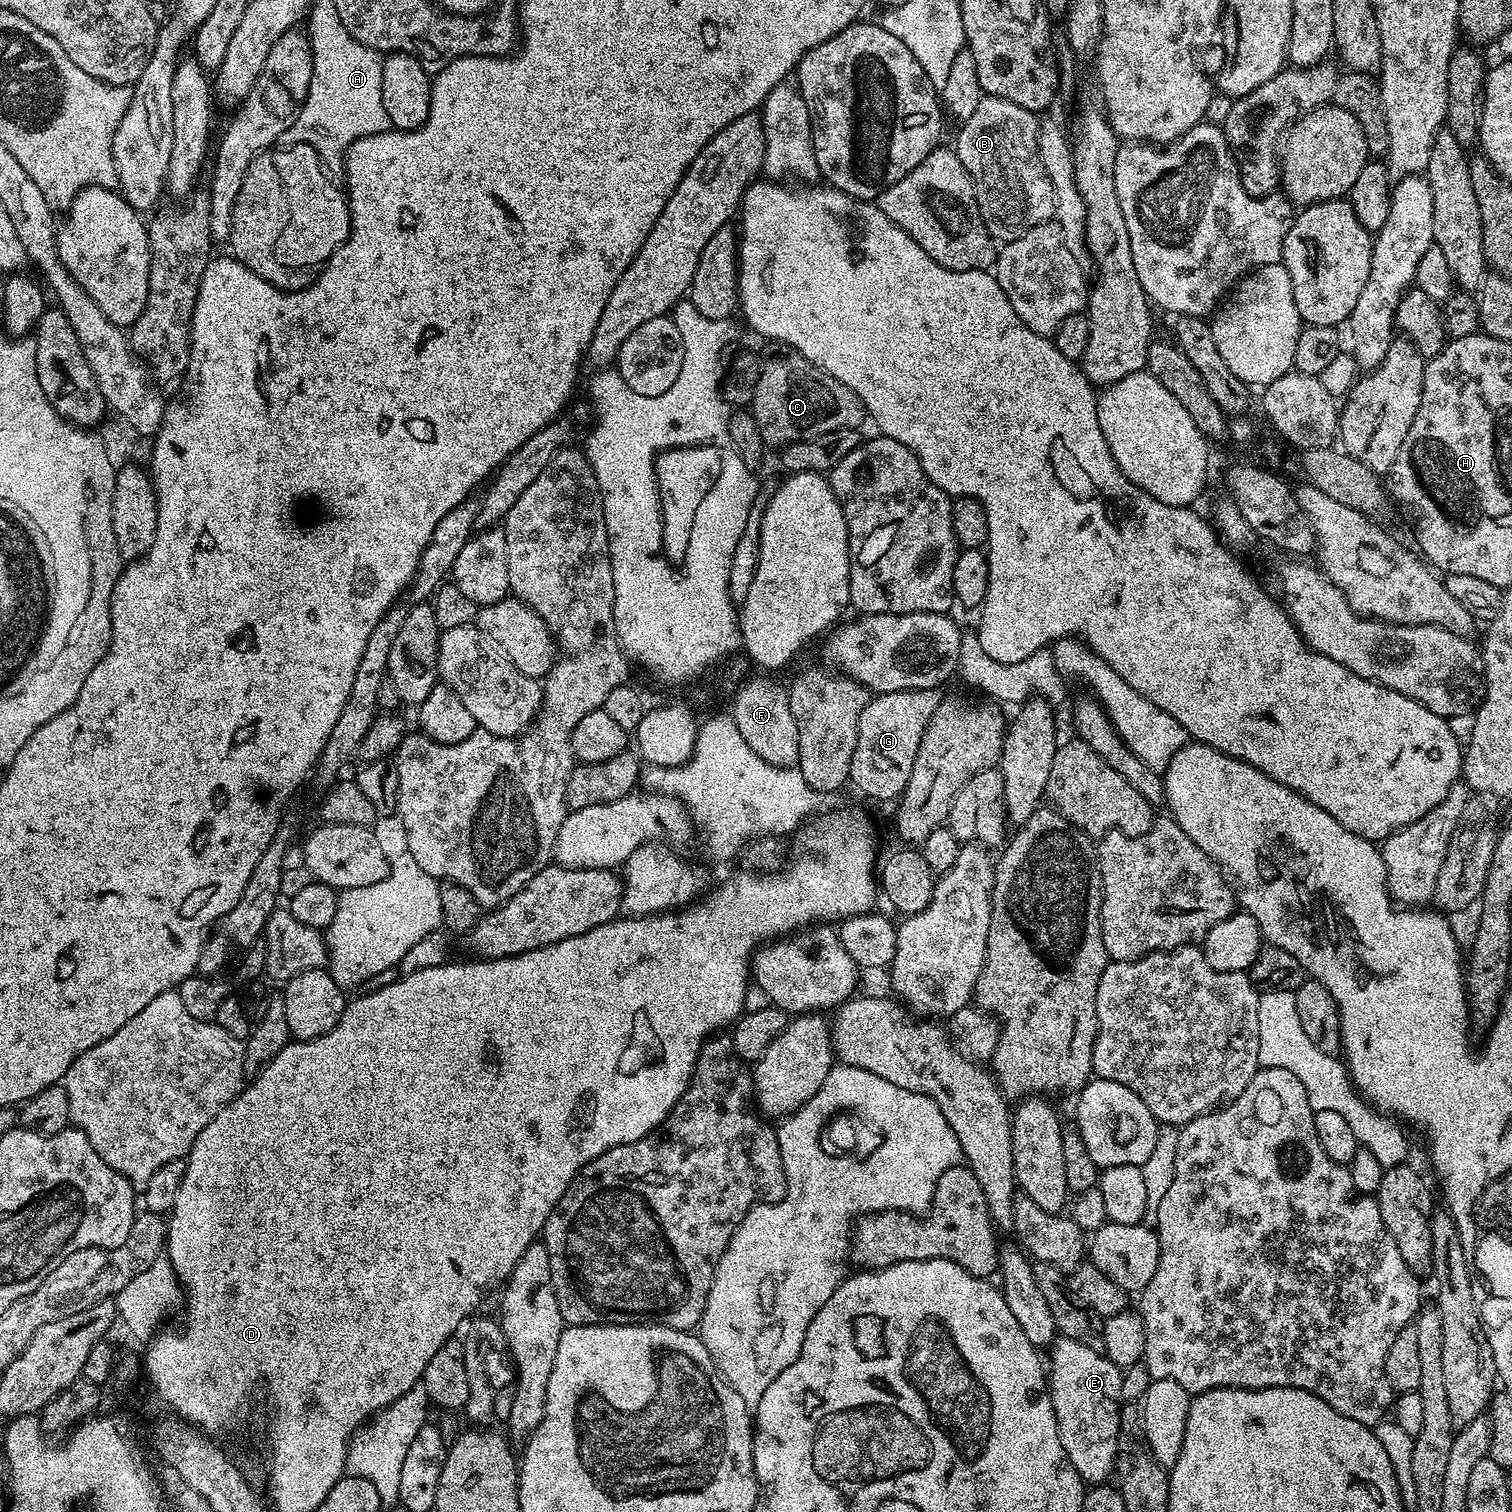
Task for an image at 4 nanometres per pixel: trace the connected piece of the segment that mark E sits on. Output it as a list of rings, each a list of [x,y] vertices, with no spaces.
[[[1060,1336],[1059,1338],[1052,1341],[1050,1345],[1050,1353],[1052,1352],[1052,1364],[1050,1360],[1050,1367],[1046,1372],[1046,1379],[1048,1381],[1048,1390],[1052,1394],[1052,1405],[1054,1406],[1054,1414],[1056,1415],[1056,1421],[1058,1422],[1058,1438],[1062,1438],[1062,1450],[1066,1450],[1066,1458],[1069,1462],[1074,1466],[1074,1470],[1080,1475],[1081,1480],[1084,1481],[1085,1485],[1088,1486],[1100,1486],[1105,1483],[1104,1480],[1107,1476],[1111,1477],[1114,1472],[1114,1465],[1116,1463],[1116,1451],[1118,1450],[1118,1434],[1120,1433],[1120,1425],[1122,1423],[1122,1415],[1120,1416],[1120,1403],[1122,1404],[1122,1382],[1124,1381],[1124,1377],[1122,1375],[1122,1370],[1117,1366],[1114,1362],[1110,1362],[1110,1358],[1104,1355],[1103,1352],[1095,1352],[1094,1350],[1090,1350],[1090,1346],[1082,1346],[1082,1342],[1074,1342],[1074,1338],[1066,1338],[1065,1336]]]

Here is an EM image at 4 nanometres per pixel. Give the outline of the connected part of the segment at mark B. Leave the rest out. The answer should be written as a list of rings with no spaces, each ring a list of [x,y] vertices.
[[[985,95],[974,114],[959,128],[954,150],[962,166],[966,166],[966,174],[970,174],[978,210],[993,241],[1017,240],[1026,230],[1047,224],[1055,217],[1056,191],[1050,178],[1046,178],[1038,152],[1040,120],[1037,113],[1014,106],[1014,102],[1006,102],[1006,98]]]

